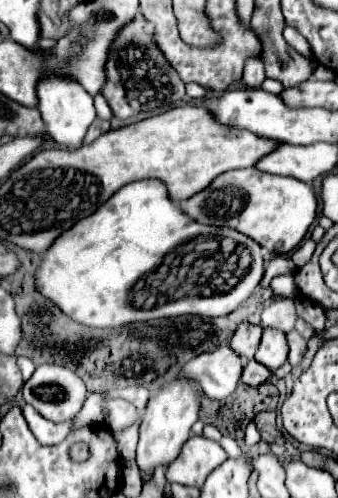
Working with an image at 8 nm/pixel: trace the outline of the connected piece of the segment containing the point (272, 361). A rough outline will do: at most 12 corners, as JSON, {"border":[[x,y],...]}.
{"border":[[265,329],[255,359],[271,371],[287,361],[287,339]]}

